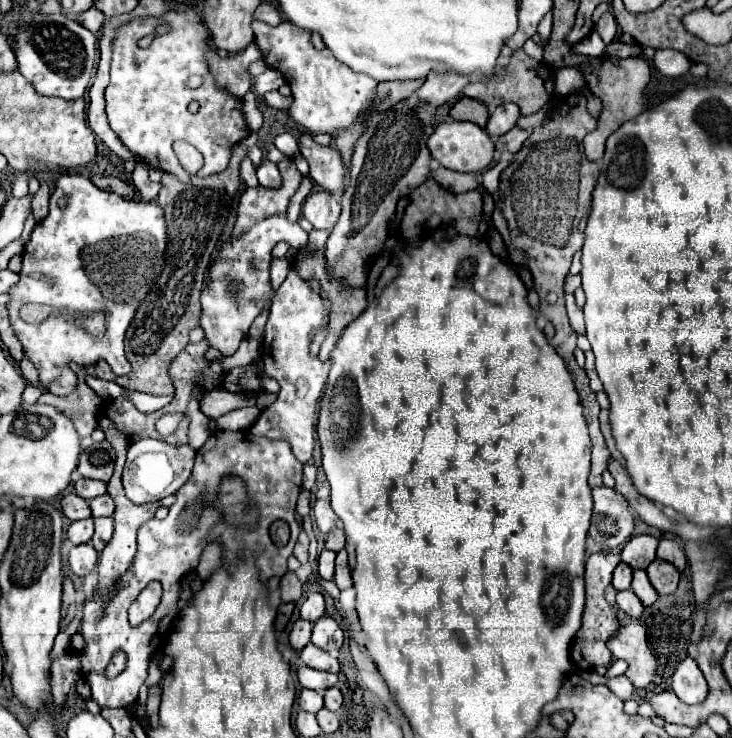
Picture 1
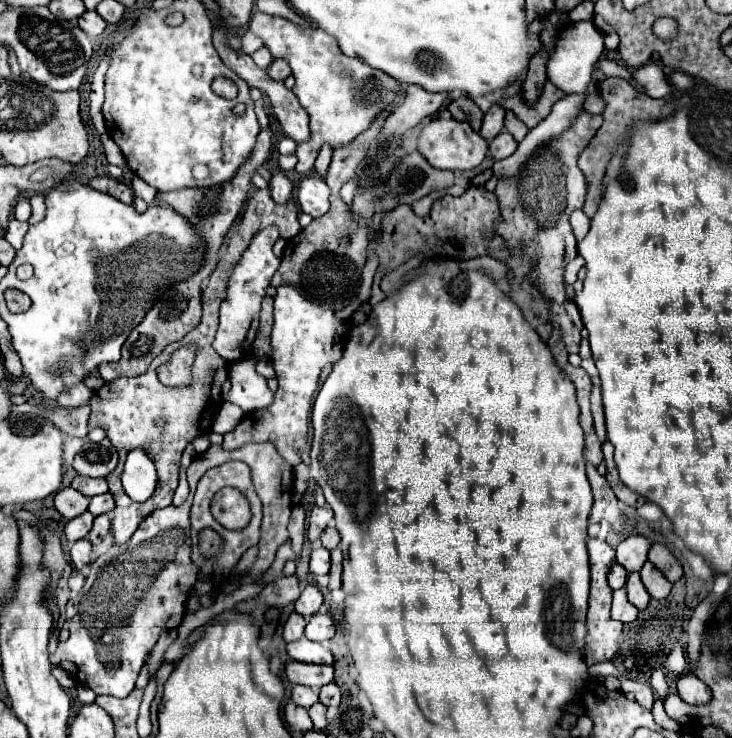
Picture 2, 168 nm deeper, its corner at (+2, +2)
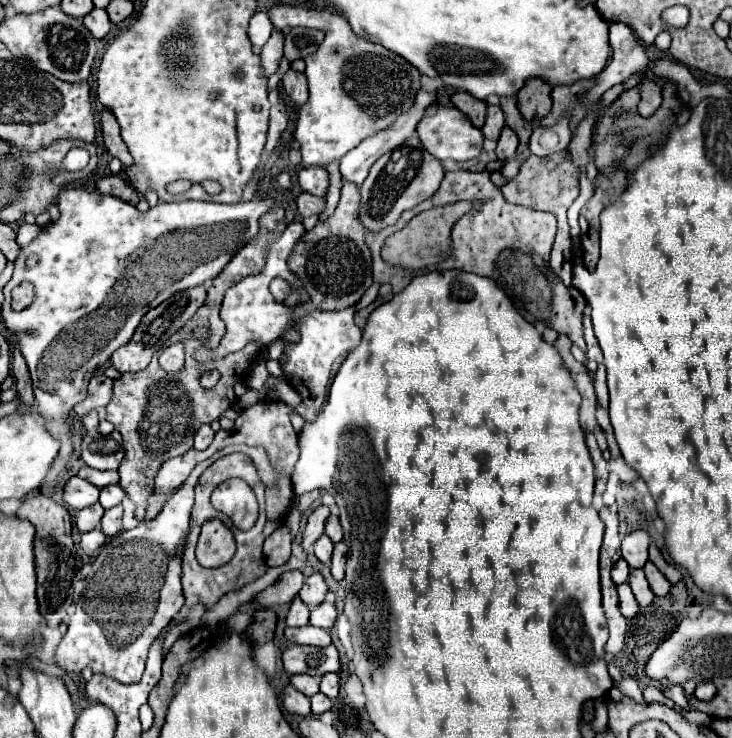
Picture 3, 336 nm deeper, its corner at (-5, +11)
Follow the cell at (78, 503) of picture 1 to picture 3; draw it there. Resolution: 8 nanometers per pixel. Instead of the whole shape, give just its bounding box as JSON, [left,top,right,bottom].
[64,477,100,509]

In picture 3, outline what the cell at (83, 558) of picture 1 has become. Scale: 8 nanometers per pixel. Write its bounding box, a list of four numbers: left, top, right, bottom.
[80,529,106,555]

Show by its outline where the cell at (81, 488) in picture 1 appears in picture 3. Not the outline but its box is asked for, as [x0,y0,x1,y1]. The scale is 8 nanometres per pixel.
[78,467,118,489]

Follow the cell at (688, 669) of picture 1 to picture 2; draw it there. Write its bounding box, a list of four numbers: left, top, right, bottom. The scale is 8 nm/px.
[677,672,711,704]

